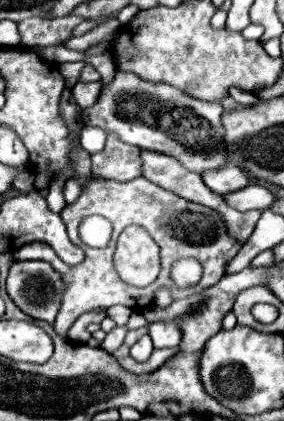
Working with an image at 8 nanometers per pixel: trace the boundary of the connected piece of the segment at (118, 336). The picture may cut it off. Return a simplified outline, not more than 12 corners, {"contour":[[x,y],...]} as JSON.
{"contour":[[126,326],[114,328],[100,344],[106,352],[116,352],[128,332]]}

